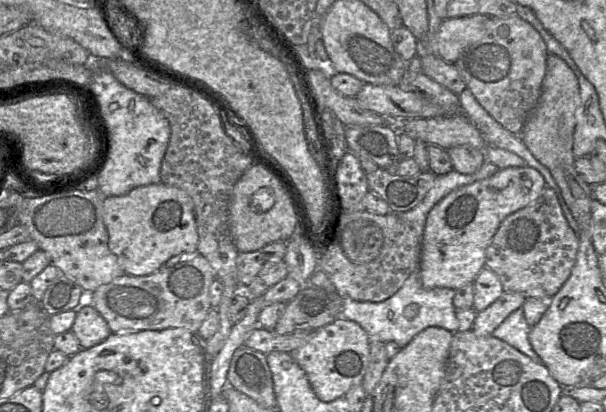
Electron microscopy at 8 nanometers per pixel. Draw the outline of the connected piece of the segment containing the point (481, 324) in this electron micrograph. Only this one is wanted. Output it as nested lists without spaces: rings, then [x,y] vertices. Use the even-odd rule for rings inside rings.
[[[503,292],[502,295],[489,307],[477,312],[472,331],[475,335],[486,337],[515,310],[521,308],[526,297],[518,292]]]

